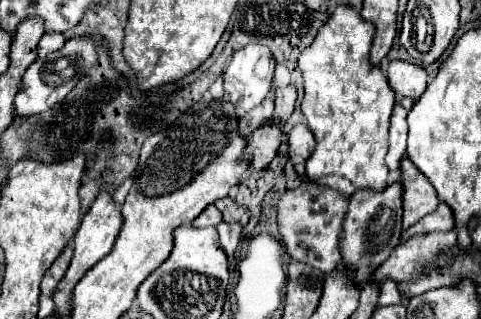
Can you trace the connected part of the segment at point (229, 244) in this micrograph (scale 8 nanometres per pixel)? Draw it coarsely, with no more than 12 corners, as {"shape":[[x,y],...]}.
{"shape":[[221,223],[217,227],[223,251],[229,259],[241,241],[241,225]]}

